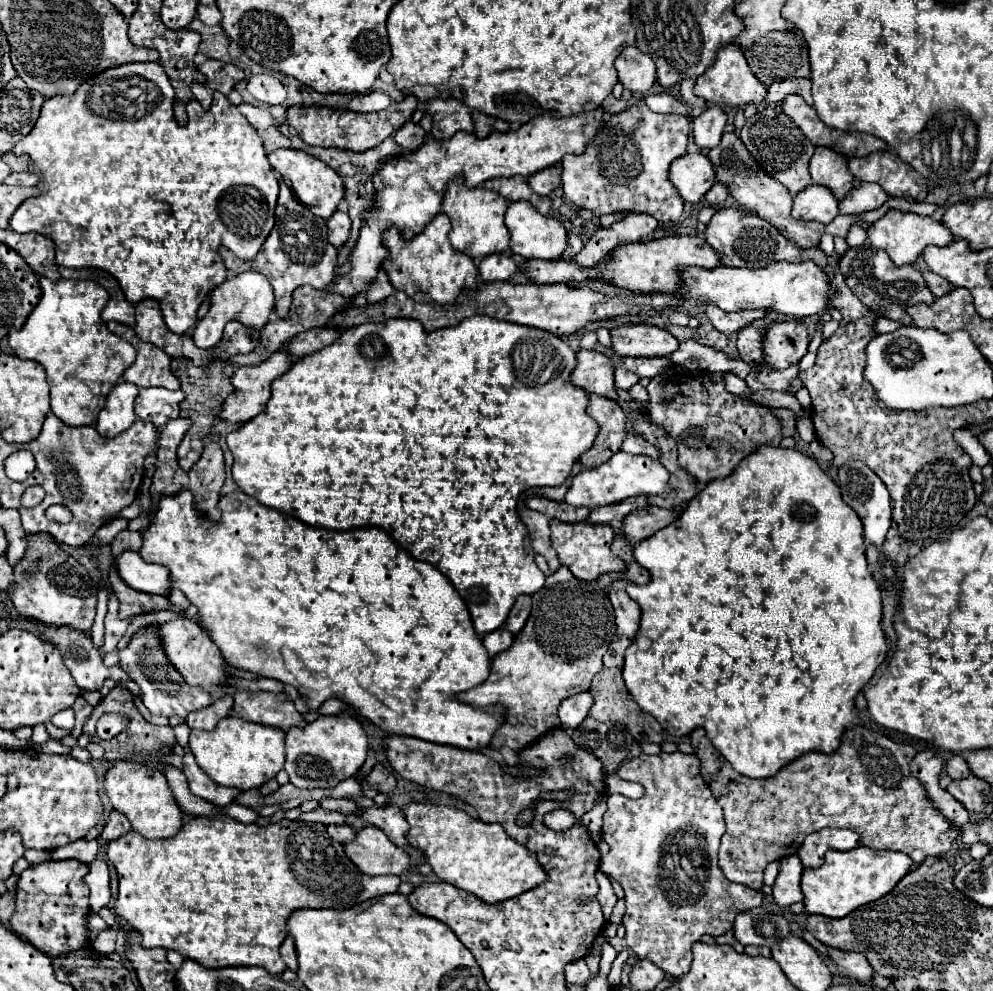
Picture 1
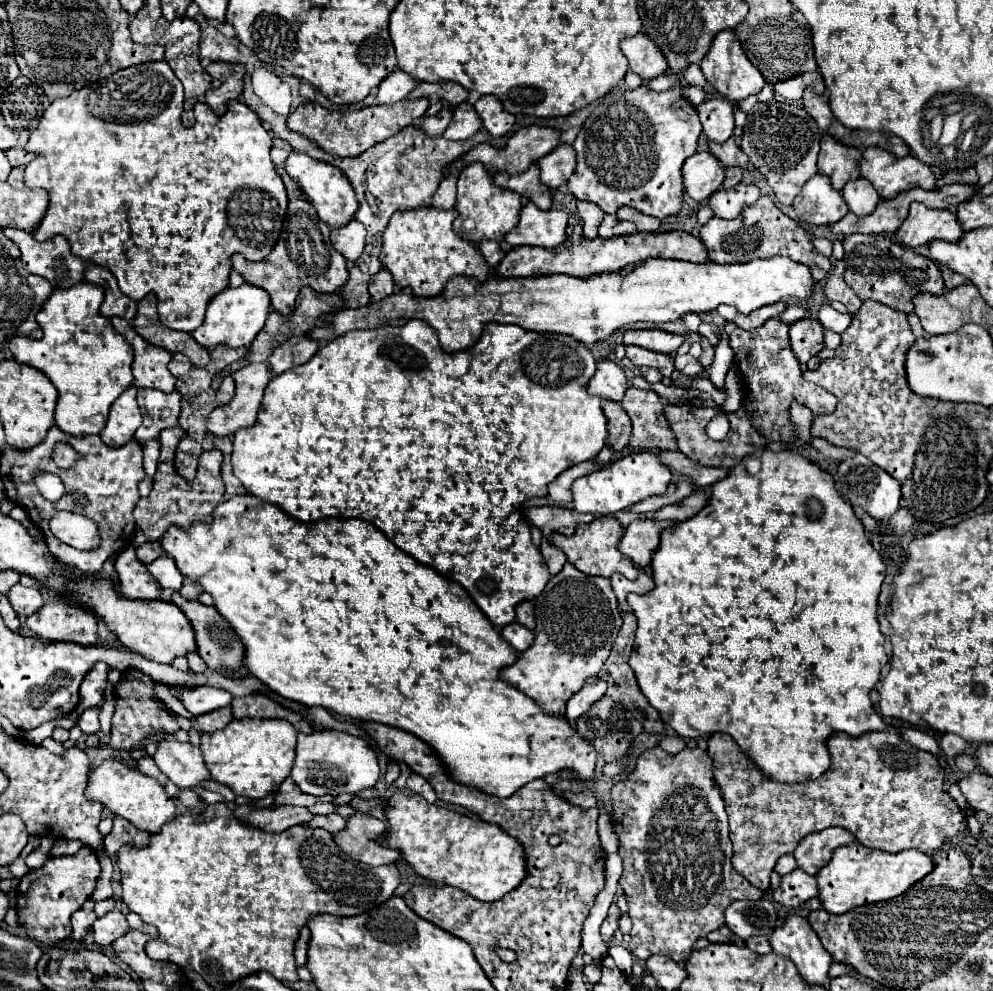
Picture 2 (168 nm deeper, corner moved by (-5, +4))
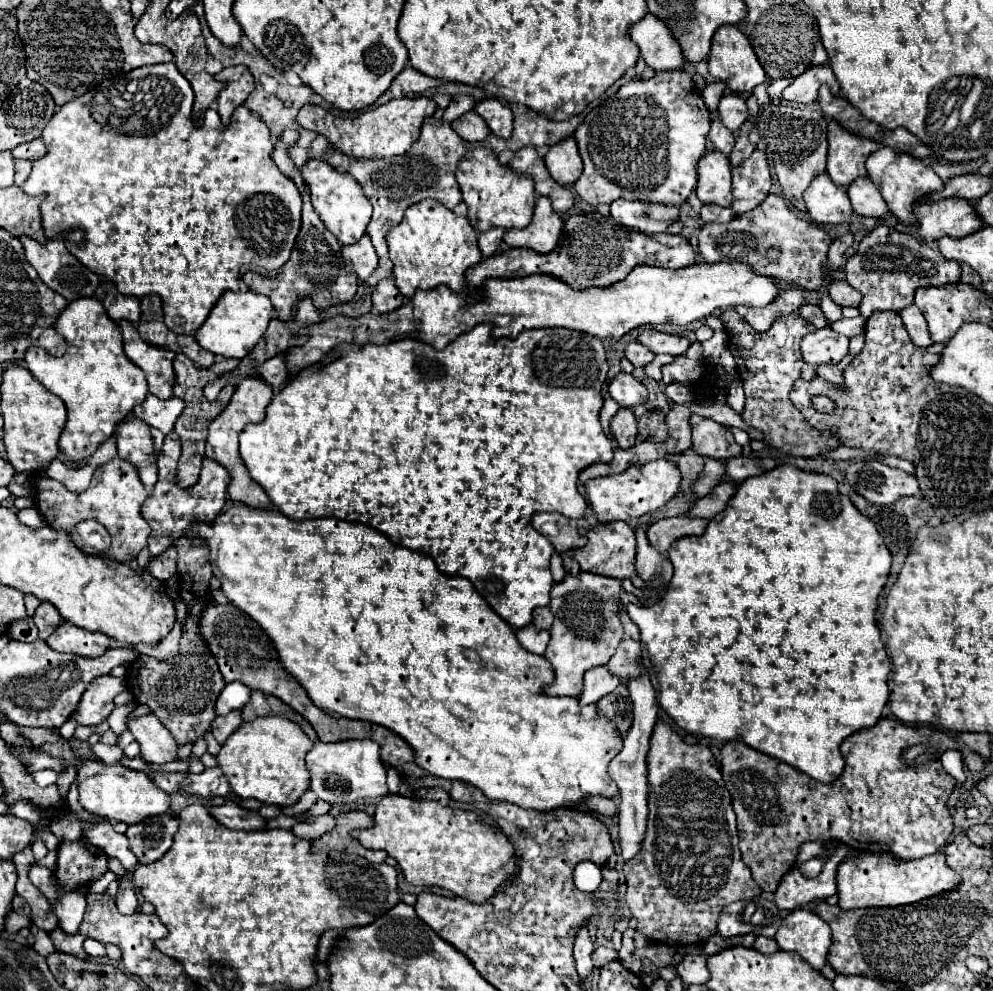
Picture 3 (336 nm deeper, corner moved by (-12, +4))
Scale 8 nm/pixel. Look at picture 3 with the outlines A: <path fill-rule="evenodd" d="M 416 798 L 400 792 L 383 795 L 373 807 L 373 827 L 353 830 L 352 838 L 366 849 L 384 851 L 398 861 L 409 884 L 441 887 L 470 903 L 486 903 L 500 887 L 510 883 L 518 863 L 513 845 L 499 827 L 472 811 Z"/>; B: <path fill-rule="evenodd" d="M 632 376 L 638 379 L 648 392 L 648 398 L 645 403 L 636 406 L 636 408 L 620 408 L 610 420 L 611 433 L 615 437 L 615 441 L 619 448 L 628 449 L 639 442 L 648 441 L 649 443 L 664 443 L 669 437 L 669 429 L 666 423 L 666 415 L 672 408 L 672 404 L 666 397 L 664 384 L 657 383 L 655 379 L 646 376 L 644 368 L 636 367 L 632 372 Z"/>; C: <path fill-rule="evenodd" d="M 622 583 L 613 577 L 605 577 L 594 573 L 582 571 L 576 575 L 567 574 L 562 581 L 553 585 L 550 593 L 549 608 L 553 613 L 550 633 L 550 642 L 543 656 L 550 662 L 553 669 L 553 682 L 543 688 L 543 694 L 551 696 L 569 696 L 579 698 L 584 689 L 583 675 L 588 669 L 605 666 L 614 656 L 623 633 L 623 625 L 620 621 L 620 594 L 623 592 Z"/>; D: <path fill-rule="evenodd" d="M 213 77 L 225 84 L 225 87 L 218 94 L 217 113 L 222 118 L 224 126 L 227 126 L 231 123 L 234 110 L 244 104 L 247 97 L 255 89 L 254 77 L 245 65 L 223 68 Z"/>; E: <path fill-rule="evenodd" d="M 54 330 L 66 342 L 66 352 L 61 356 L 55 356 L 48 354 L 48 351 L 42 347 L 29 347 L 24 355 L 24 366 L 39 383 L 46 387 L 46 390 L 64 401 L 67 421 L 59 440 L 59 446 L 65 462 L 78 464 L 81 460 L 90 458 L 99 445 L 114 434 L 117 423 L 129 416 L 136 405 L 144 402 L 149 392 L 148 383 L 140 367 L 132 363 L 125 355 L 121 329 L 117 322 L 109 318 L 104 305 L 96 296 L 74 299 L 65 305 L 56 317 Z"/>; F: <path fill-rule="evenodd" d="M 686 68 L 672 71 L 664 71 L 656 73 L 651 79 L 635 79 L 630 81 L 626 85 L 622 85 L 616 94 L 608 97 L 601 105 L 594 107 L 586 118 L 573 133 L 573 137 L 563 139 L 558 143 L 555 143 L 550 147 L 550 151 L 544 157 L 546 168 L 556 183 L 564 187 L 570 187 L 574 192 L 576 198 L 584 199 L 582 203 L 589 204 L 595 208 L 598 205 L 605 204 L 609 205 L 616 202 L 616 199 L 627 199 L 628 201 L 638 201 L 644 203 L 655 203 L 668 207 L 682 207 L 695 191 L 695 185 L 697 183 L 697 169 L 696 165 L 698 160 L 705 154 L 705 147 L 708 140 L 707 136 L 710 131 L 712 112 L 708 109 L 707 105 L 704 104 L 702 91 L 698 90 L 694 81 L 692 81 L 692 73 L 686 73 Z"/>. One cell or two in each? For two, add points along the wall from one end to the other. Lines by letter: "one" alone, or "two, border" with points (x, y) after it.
A: one
B: two, border (633, 408), (632, 411), (637, 430), (636, 440), (638, 442)
C: one
D: one
E: one
F: two, border (573, 135), (582, 161), (582, 170), (571, 187)

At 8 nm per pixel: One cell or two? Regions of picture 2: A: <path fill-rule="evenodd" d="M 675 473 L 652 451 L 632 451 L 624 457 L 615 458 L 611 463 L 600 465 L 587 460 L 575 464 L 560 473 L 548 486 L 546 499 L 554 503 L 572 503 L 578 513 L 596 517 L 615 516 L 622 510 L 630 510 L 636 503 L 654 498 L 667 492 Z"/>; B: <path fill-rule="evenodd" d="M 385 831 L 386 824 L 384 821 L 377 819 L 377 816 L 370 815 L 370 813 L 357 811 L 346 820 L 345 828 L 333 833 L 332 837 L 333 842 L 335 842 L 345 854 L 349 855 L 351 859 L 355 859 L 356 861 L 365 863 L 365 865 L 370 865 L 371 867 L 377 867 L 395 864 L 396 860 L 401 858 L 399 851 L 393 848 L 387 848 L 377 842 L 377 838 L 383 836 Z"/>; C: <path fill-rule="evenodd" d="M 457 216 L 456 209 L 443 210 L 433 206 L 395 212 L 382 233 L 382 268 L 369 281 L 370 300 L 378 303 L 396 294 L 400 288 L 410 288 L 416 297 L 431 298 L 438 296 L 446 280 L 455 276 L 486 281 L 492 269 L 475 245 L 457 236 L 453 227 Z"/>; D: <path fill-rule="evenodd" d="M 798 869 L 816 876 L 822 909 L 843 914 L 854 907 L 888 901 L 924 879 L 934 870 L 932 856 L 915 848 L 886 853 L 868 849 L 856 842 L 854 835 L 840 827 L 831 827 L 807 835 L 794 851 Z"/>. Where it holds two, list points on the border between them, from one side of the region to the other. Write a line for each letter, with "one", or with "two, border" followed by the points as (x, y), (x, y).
A: two, border (606, 466), (602, 466), (577, 478), (571, 485), (572, 500)
B: one
C: two, border (382, 267), (388, 271), (397, 289)
D: two, border (855, 842), (841, 844), (816, 875)

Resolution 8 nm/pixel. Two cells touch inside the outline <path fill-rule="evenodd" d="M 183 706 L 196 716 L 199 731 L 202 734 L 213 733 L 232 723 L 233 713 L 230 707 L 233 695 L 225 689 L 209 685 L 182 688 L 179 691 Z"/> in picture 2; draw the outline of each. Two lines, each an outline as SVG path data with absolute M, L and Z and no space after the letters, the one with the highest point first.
M209 685L182 688L179 695L182 697L183 706L195 716L209 714L221 707L230 706L234 698L229 691Z
M230 706L221 707L221 709L211 711L209 714L196 716L199 731L202 734L218 731L218 729L227 726L228 723L232 723L233 719L232 708Z

